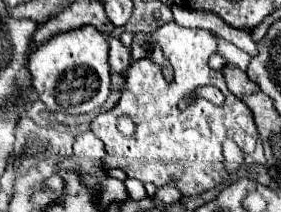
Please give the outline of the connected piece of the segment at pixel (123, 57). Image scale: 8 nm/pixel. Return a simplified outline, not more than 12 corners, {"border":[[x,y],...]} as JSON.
{"border":[[110,37],[110,67],[122,75],[132,63],[130,49]]}

